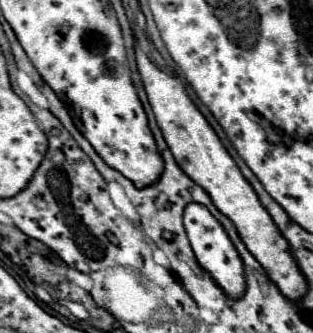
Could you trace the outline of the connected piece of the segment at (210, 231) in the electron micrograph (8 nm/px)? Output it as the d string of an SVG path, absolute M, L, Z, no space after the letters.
M191 202L185 206L185 214L183 214L183 224L189 236L189 242L193 246L193 252L199 260L199 264L215 278L215 282L231 296L231 298L239 298L245 290L245 276L243 276L243 262L233 246L233 242L229 240L227 232L223 230L223 226L217 222L217 218L203 206L197 202Z

